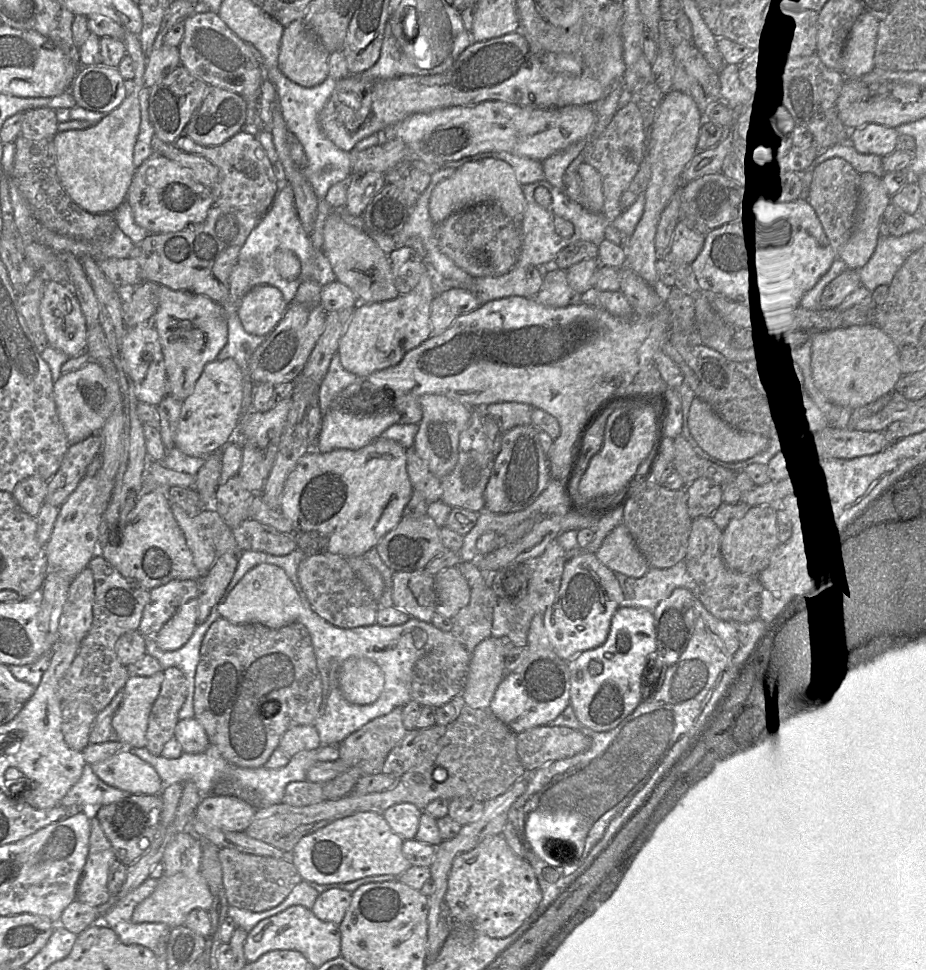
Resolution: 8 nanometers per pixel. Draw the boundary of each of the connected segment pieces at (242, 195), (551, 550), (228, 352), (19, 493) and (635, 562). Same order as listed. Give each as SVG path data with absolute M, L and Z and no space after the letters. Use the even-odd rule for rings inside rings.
M244 130L218 146L202 146L185 133L176 139L174 145L186 153L205 157L218 168L219 180L211 189L213 206L234 207L245 213L264 216L280 189L273 164L264 148Z
M554 539L547 545L542 555L529 563L527 593L524 598L516 604L509 603L504 599L497 599L492 624L491 635L493 638L505 636L511 640L515 647L527 646L531 621L535 615L544 615L553 603L560 587L565 563L566 550Z
M238 310L228 314L228 339L216 360L233 358L244 375L247 375L252 353L266 340L268 335L257 336L247 333L239 318Z
M30 476L21 480L12 491L12 495L21 509L33 518L38 515L48 490L48 482Z
M623 523L606 536L595 555L614 573L621 573L631 578L642 577L650 568Z

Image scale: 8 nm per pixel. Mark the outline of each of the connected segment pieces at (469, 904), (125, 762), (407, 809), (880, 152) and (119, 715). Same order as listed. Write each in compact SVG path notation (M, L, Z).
M502 835L486 838L452 864L445 894L447 908L455 921L493 938L514 933L537 909L542 893L530 864L517 856Z
M130 751L92 764L91 769L104 783L130 794L159 795L163 790L154 768Z
M400 803L389 807L382 814L394 833L403 840L415 839L423 810L414 804Z
M867 124L850 131L850 143L860 154L884 158L895 151L899 134L895 128Z
M164 670L152 676L129 675L123 699L112 718L112 726L122 742L132 748L146 746L146 731L152 706L164 679Z

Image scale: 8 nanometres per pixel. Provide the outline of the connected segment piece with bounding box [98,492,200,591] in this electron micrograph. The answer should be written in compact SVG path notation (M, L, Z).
M167 492L141 493L129 512L120 543L107 543L98 553L123 577L149 591L171 580L200 578L185 536L171 511Z

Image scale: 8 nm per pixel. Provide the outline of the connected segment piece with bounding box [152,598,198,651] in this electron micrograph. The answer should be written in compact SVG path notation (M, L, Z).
M190 599L181 605L173 617L152 636L158 647L174 651L184 646L198 625L198 600Z

